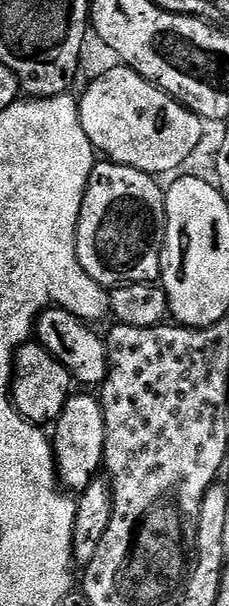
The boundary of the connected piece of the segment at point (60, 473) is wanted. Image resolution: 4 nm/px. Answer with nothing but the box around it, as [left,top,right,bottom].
[50,391,106,495]

